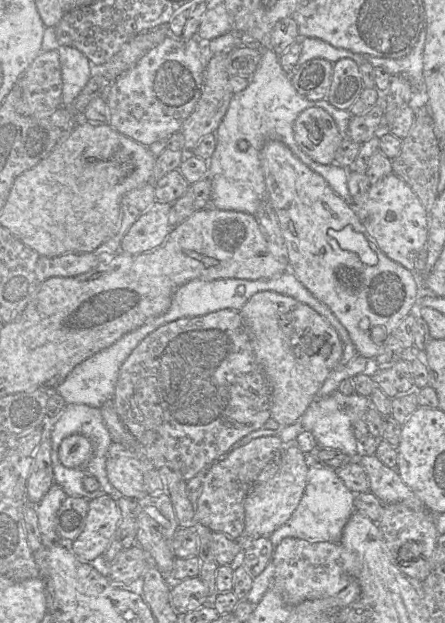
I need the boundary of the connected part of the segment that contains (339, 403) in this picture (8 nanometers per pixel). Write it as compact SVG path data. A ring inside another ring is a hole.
M335 391L325 397L314 399L308 406L299 423L304 431L310 431L315 437L318 448L328 448L339 450L351 458L359 458L361 455L357 451L357 439L352 432L351 422L355 418L363 417L366 410L372 406L368 397L364 397L357 393L351 395L343 395L339 391ZM322 417L328 417L331 422L331 429L323 434L315 432L315 422Z

